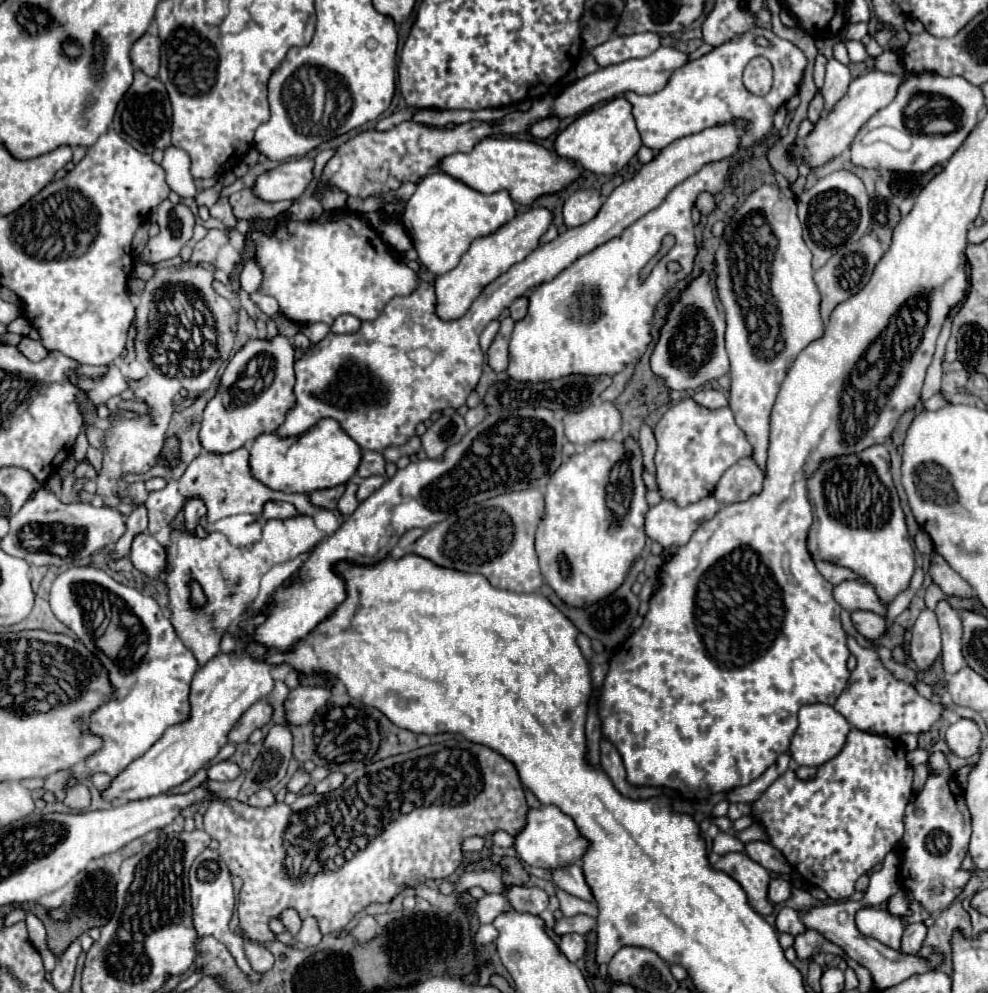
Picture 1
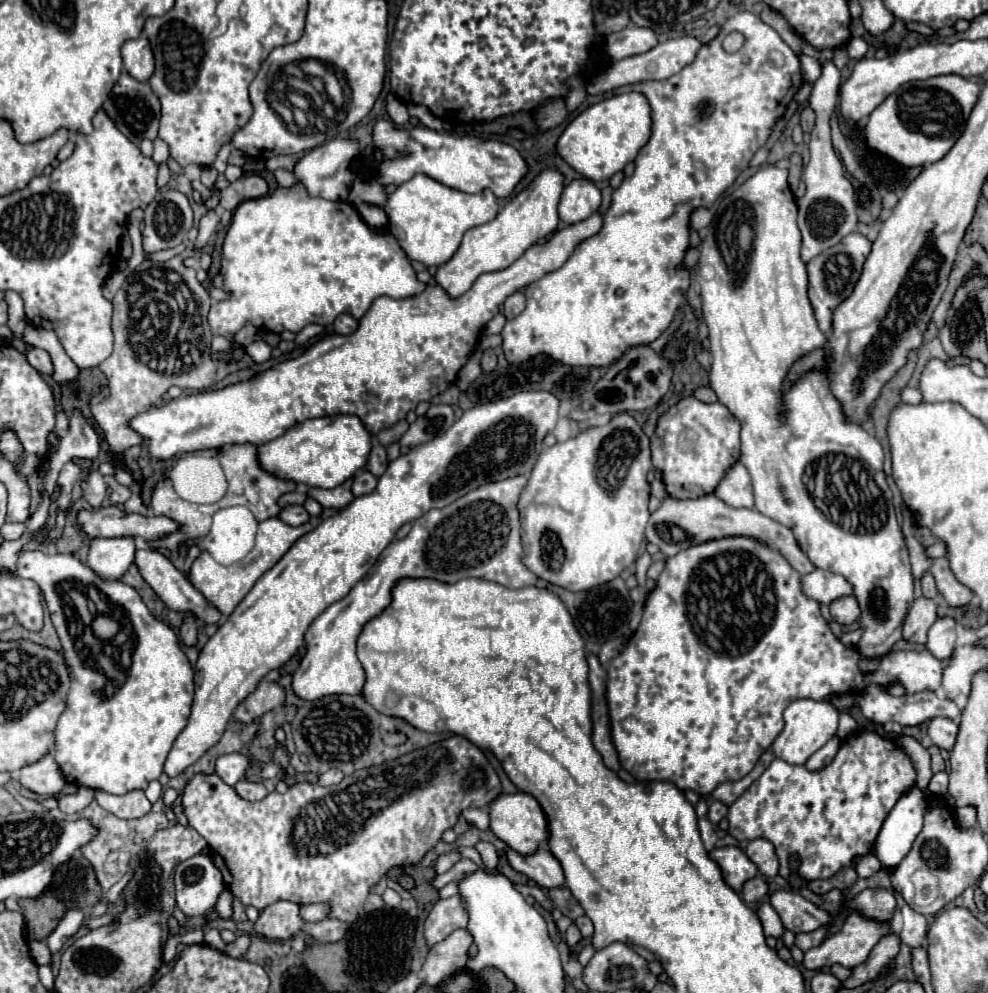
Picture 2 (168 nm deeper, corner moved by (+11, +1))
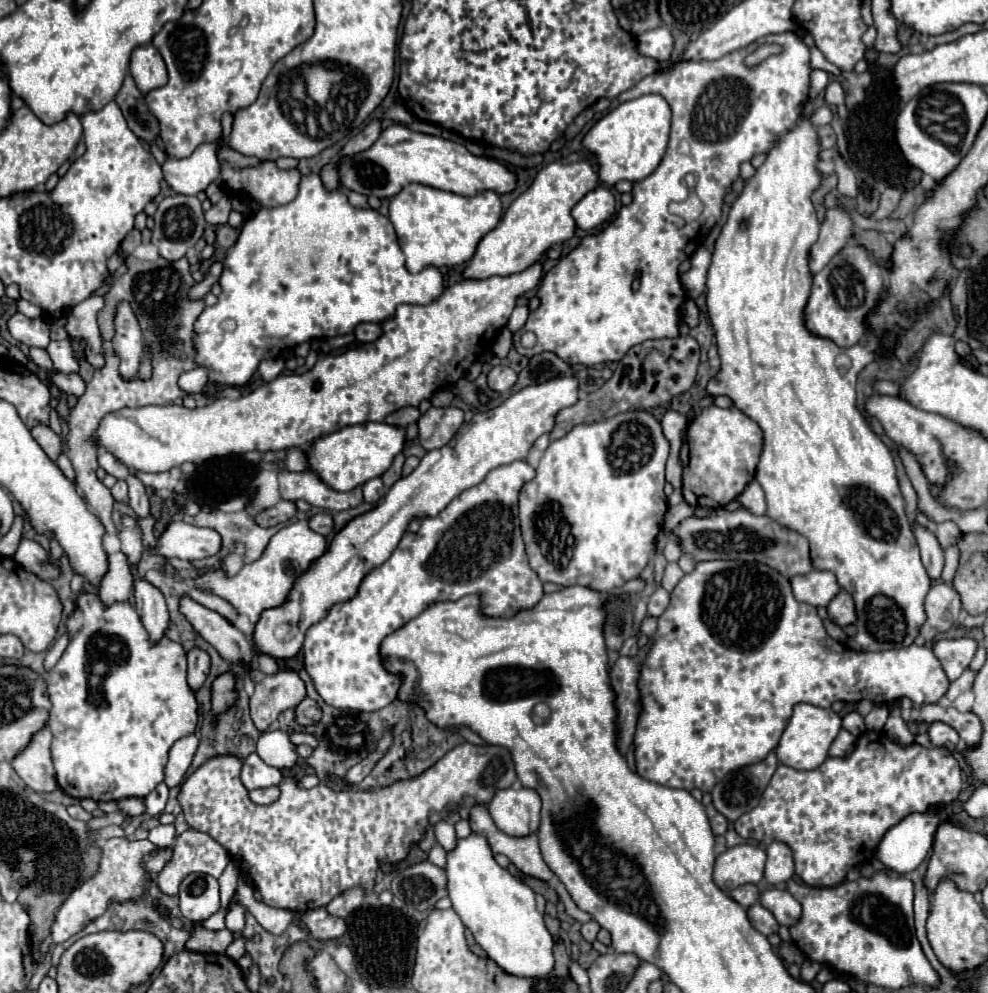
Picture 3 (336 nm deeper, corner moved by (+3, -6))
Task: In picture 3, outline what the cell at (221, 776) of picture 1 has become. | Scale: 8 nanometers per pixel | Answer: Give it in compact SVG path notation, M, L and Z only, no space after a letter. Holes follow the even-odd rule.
M250 754L242 762L240 780L246 790L256 788L268 788L268 786L280 786L282 784L282 772L278 768L268 766L258 754Z

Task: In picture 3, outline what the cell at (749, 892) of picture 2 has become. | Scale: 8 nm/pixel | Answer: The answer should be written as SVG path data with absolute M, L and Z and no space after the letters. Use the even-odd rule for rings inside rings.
M744 884L742 888L736 888L730 892L730 896L744 908L750 908L752 904L756 904L760 900L760 890L754 884Z

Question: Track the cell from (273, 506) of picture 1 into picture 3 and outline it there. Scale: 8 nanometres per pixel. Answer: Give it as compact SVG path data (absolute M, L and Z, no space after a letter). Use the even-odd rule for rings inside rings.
M320 512L320 514L310 516L308 524L310 524L310 528L312 528L314 532L326 536L326 534L330 534L330 530L332 530L332 516L326 514L326 512Z

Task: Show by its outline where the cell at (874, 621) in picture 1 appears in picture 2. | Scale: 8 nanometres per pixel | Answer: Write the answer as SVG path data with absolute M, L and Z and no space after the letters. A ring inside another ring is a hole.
M852 595L834 599L830 603L830 613L832 617L840 623L840 625L850 625L854 621L858 621L860 617L860 609L858 609L858 601Z

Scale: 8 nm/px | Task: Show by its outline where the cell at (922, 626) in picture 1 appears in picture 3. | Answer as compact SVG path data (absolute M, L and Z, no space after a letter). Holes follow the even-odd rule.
M934 584L924 602L926 622L920 628L920 636L924 642L936 640L948 628L952 628L962 612L960 596L948 584Z

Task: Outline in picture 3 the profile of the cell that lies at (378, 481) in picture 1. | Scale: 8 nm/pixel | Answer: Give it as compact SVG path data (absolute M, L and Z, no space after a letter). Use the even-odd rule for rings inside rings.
M372 478L364 484L364 500L368 504L376 504L382 500L382 496L386 494L386 486L382 484L380 478Z

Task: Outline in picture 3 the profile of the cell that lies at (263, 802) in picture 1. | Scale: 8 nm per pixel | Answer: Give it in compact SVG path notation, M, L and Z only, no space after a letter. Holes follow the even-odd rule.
M270 786L270 788L262 788L262 790L252 790L250 792L250 800L254 804L272 804L274 800L278 800L280 796L280 788L278 786Z

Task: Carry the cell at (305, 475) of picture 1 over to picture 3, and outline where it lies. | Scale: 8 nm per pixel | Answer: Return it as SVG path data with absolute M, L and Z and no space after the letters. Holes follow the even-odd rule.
M364 422L314 440L304 448L304 456L310 470L316 472L326 486L338 492L348 492L376 476L382 476L390 468L394 456L404 450L404 440L404 428L394 428L384 422Z

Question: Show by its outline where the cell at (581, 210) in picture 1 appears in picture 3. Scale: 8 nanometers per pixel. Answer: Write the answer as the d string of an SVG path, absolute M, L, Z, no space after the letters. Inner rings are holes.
M596 186L572 208L572 218L580 230L592 230L608 222L614 212L616 200L612 192L606 186Z

